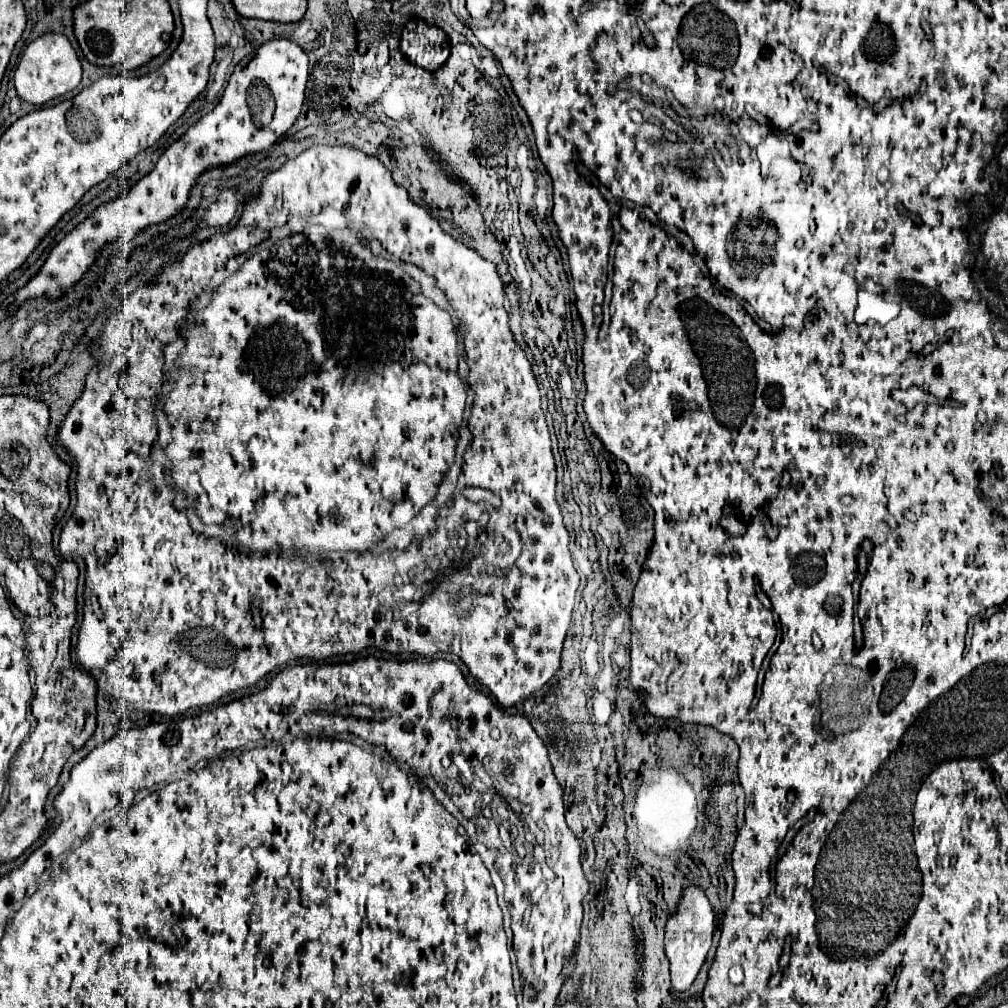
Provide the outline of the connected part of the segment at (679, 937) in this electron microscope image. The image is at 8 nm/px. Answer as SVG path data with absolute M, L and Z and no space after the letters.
M690 885L684 895L682 901L678 905L678 911L668 919L666 923L666 955L670 959L670 975L672 975L672 987L676 991L686 991L690 989L690 985L694 983L708 951L712 945L712 931L714 931L714 911L712 905L708 903L708 899L704 897L704 893L696 887Z

